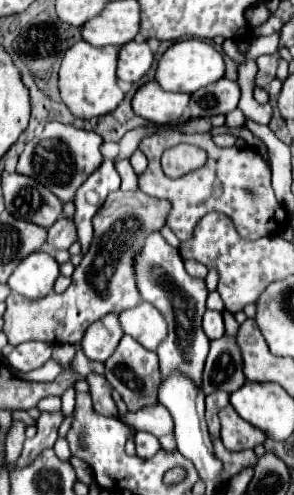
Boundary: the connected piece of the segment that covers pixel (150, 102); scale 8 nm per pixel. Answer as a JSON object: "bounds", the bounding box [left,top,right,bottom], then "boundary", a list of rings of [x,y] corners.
{"bounds":[133,81,187,125],"boundary":[[[149,81],[135,93],[133,111],[155,125],[165,125],[181,121],[187,113],[187,103],[187,93],[165,91],[157,81]]]}

